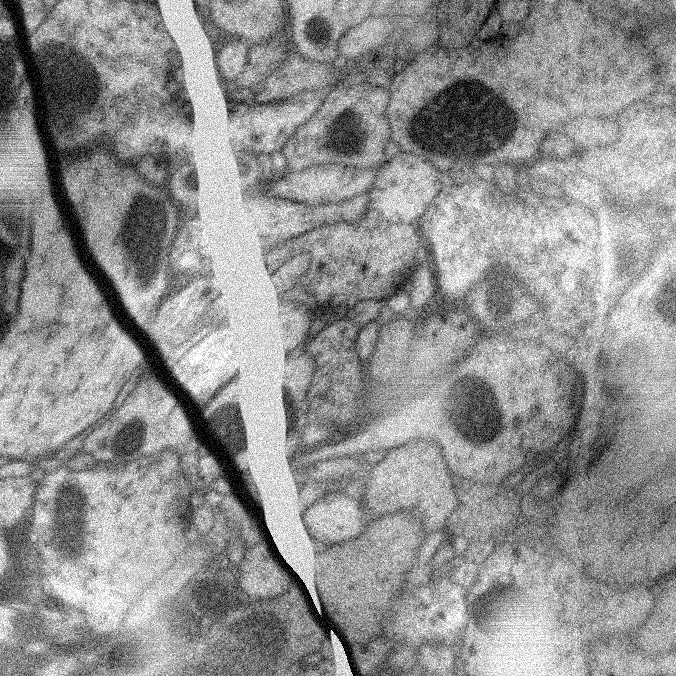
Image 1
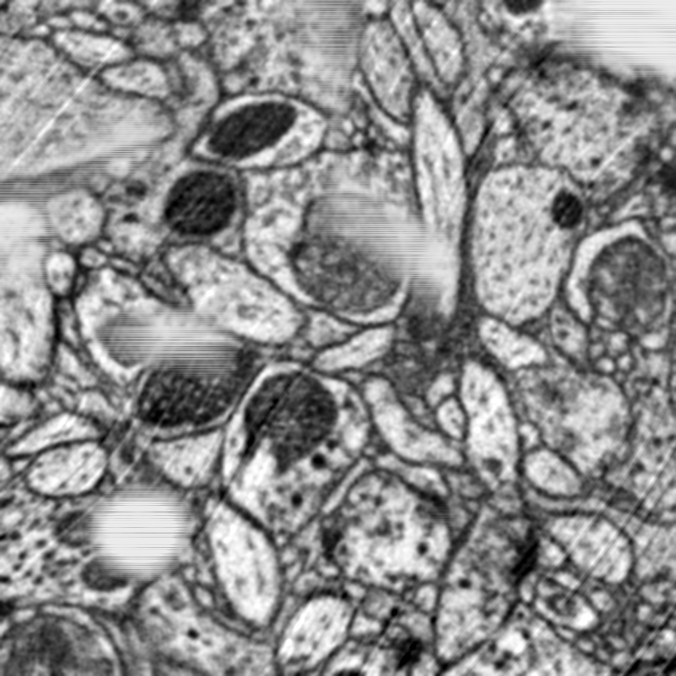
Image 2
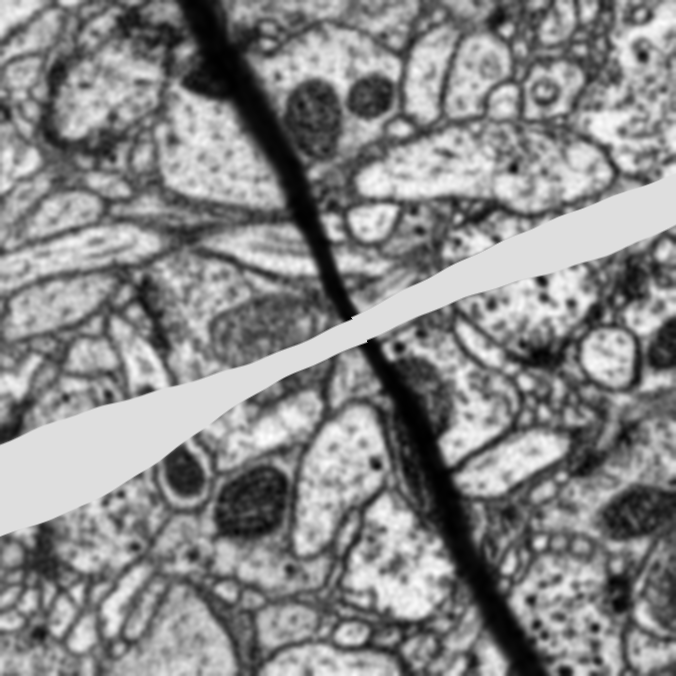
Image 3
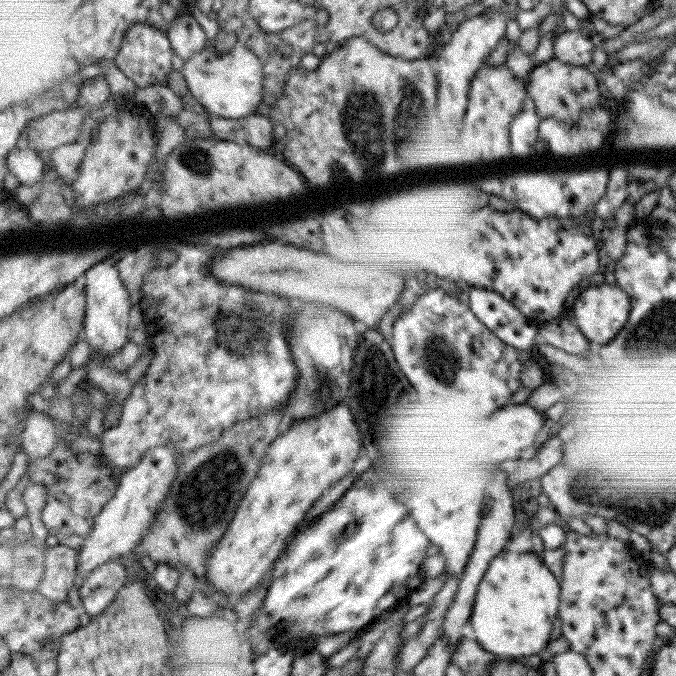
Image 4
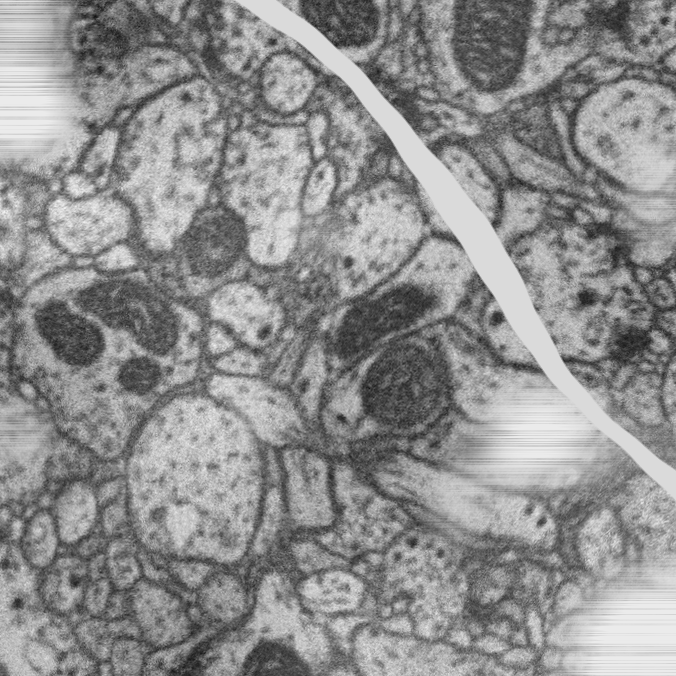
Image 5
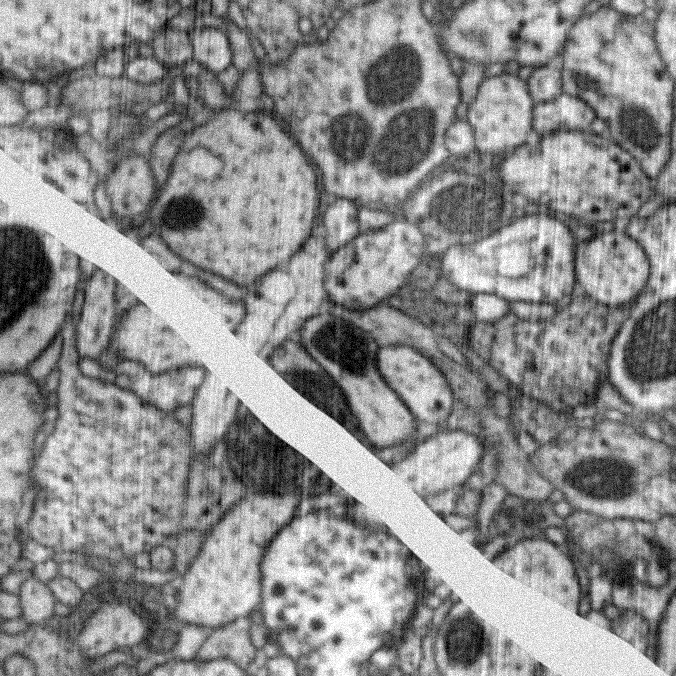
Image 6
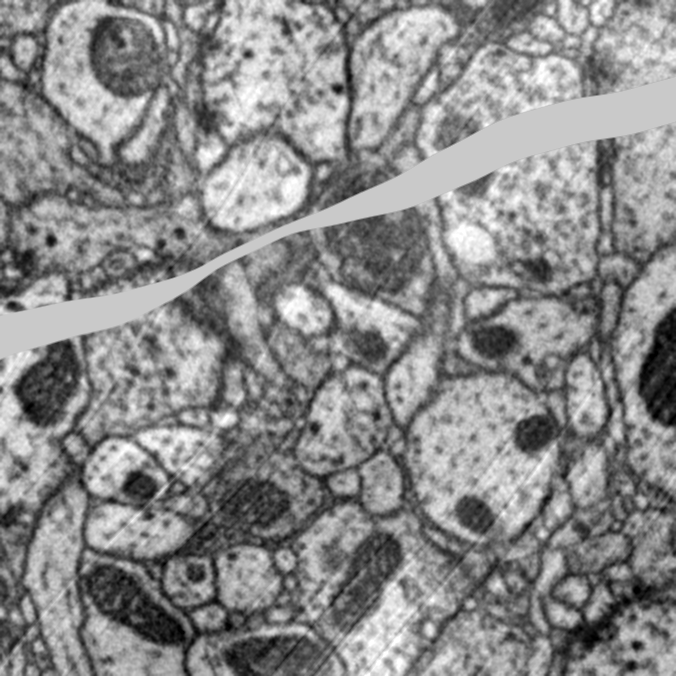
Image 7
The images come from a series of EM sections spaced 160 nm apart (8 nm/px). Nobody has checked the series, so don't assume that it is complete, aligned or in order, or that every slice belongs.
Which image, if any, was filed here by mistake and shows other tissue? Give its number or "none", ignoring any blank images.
1

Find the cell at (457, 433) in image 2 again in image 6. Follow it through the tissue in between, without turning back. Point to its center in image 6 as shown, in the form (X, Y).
(374, 266)

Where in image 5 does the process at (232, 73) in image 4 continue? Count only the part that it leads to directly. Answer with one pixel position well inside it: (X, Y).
(76, 511)

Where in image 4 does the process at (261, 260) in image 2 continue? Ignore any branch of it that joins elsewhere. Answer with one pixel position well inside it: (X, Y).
(216, 355)

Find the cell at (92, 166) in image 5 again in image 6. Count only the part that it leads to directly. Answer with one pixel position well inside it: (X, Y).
(566, 113)

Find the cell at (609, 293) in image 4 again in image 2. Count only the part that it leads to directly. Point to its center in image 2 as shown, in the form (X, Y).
(318, 630)

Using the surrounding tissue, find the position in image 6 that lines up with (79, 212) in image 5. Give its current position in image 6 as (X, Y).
(516, 86)

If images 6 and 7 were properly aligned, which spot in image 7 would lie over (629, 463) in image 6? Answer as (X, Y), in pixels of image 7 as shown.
(32, 248)

